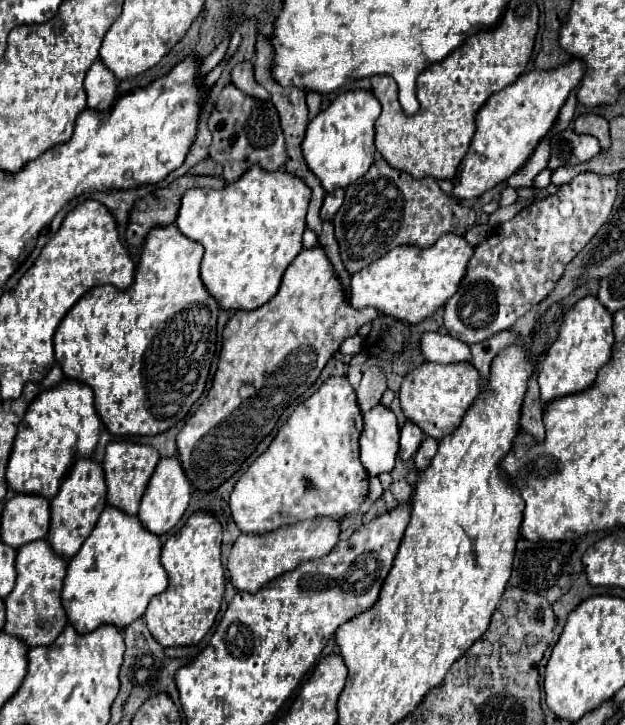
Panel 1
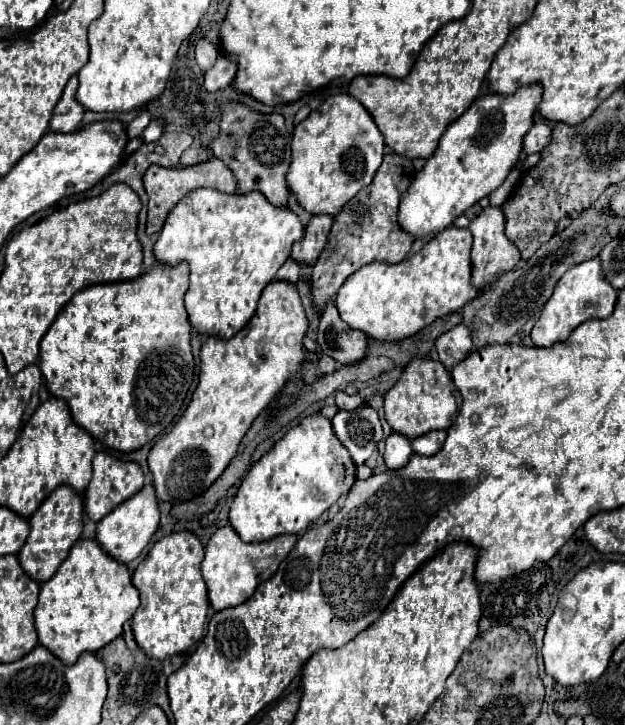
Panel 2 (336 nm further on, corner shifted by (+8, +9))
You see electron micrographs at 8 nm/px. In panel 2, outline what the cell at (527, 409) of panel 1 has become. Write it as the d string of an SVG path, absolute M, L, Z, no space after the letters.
M488 206L482 210L480 216L476 216L468 230L474 236L474 246L472 246L472 282L476 286L488 286L490 282L494 284L502 274L510 272L518 262L520 262L520 252L516 246L504 236L504 214L502 208L492 208Z

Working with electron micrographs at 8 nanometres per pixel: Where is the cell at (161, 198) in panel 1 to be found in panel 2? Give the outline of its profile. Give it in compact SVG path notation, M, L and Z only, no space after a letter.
M210 158L208 162L196 164L196 166L188 166L188 168L160 168L160 166L150 166L146 176L144 176L144 188L148 192L148 226L146 232L148 234L158 234L166 222L168 212L192 190L196 188L214 188L226 194L234 194L236 192L236 178L232 174L232 170L228 166L224 166L224 162L220 162L218 158Z

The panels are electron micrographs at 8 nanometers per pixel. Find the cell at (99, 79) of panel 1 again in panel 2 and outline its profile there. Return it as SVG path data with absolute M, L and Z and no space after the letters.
M72 76L62 92L62 98L58 100L54 114L50 118L50 132L72 132L78 130L82 116L84 116L84 108L76 102L76 88L78 88L78 78Z

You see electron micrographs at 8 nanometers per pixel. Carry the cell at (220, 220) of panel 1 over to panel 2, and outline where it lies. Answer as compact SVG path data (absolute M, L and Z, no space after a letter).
M198 188L198 190L194 190L192 194L184 196L184 198L174 206L174 210L168 214L166 224L164 224L160 236L158 236L156 244L154 244L154 256L156 256L156 260L158 260L160 264L178 266L178 264L186 262L186 264L190 266L190 288L188 288L188 292L186 292L186 310L188 310L188 318L190 318L192 328L194 328L198 334L202 334L202 336L218 336L218 338L228 340L228 338L232 338L236 332L240 332L240 330L250 322L250 318L252 318L254 312L256 312L256 304L258 304L258 298L260 298L262 290L276 278L278 268L288 260L292 242L298 242L302 236L304 236L304 228L302 228L298 216L292 214L288 208L276 208L276 206L272 206L272 204L266 202L266 198L264 198L262 194L258 194L258 192L250 192L250 194L244 196L244 194L224 194L224 192L212 190L212 188Z

